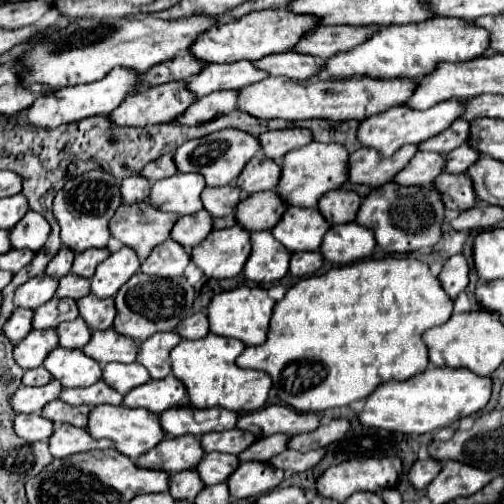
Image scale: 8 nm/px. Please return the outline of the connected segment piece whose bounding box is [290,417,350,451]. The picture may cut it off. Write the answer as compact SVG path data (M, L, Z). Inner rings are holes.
M340 417L340 419L334 419L326 425L320 425L316 431L292 437L290 449L308 451L308 449L316 449L316 447L326 447L326 445L342 439L348 431L350 431L350 421L346 417Z

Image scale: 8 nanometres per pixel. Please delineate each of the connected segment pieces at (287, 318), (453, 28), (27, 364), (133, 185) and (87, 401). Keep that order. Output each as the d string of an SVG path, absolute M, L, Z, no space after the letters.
M414 257L366 259L366 261L352 263L352 265L334 267L334 269L330 269L324 275L312 275L312 277L300 279L294 287L288 289L288 293L284 295L284 299L276 303L274 313L272 313L272 321L270 321L270 331L268 331L266 343L256 345L256 347L246 347L244 353L236 359L236 363L240 367L266 371L272 377L272 383L274 383L274 389L276 389L278 397L286 405L290 405L290 407L294 407L298 411L324 411L324 409L332 409L332 407L342 407L342 405L350 405L352 401L366 399L370 393L374 393L386 381L406 381L406 379L422 373L428 367L428 347L422 341L422 335L430 327L444 325L450 319L450 315L452 315L452 299L444 293L438 277L434 277L430 273L430 267L424 261L414 259Z
M436 17L410 25L390 25L380 27L364 45L348 53L338 53L324 61L322 75L328 77L350 77L350 75L370 75L376 79L410 77L420 79L432 73L440 63L462 63L482 57L490 47L488 31L472 21L458 17Z
M32 329L26 339L22 339L16 349L14 357L22 369L34 369L44 363L52 349L58 347L58 333L56 329Z
M132 175L122 181L122 197L126 203L146 199L150 195L150 189L152 189L152 183L142 175Z
M98 381L90 387L64 389L60 399L70 403L70 405L92 405L92 407L96 407L96 405L102 405L102 403L120 405L124 401L124 395L120 395L116 389L112 389L106 381Z

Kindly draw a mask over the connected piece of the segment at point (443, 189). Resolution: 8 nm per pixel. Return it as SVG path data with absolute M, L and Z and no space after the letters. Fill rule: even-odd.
M442 173L434 181L434 187L440 191L444 203L450 199L450 203L446 203L446 209L466 211L478 203L478 197L476 197L474 187L472 187L472 179L466 173L460 173L460 175Z

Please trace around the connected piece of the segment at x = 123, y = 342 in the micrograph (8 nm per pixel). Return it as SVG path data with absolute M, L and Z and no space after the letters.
M106 329L106 331L94 331L92 341L82 351L104 367L110 361L134 363L140 347L132 337L124 337L118 335L114 329Z

